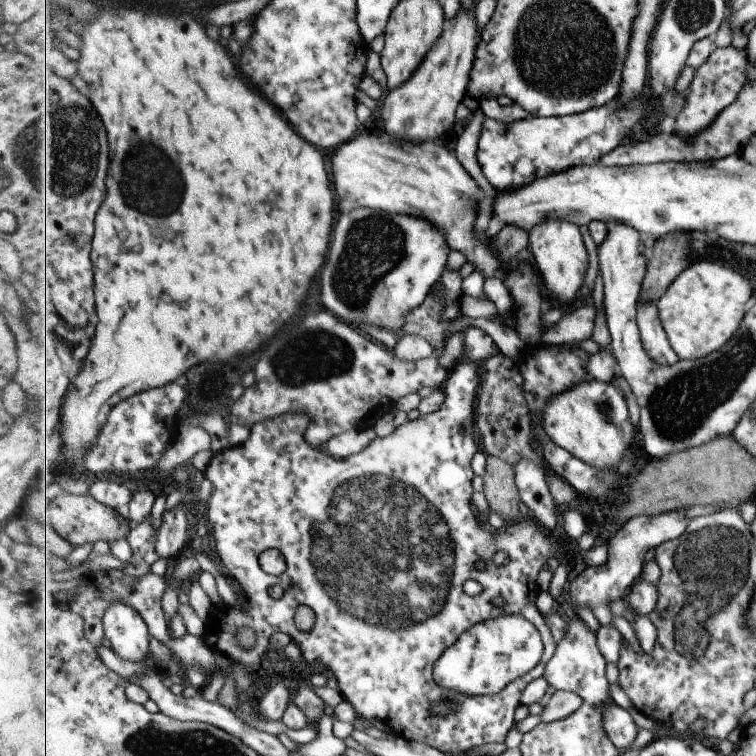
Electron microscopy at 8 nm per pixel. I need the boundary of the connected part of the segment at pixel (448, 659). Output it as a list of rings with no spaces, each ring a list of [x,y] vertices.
[[[502,613],[501,617],[480,622],[463,633],[463,636],[436,662],[433,668],[433,678],[447,690],[455,689],[468,695],[501,692],[506,684],[512,683],[524,674],[529,674],[529,670],[533,670],[541,662],[543,653],[542,634],[528,618],[517,613]]]

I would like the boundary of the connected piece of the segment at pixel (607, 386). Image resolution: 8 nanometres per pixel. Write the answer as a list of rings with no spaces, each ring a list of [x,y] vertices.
[[[587,378],[548,401],[544,427],[559,446],[601,471],[619,468],[637,432],[624,392],[613,382]]]

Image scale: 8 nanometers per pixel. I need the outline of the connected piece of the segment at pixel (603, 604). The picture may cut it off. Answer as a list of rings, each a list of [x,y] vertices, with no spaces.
[[[677,509],[658,515],[639,515],[627,521],[609,540],[608,563],[600,567],[585,568],[570,584],[570,594],[575,605],[589,608],[599,620],[600,625],[611,625],[613,622],[614,602],[626,600],[630,588],[641,579],[648,554],[661,546],[664,542],[682,537],[686,533],[688,524],[685,509]]]

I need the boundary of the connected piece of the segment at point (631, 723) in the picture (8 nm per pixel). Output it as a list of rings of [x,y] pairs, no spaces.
[[[615,700],[606,706],[605,728],[611,740],[619,749],[629,748],[641,727],[633,720],[627,709],[619,706]]]

